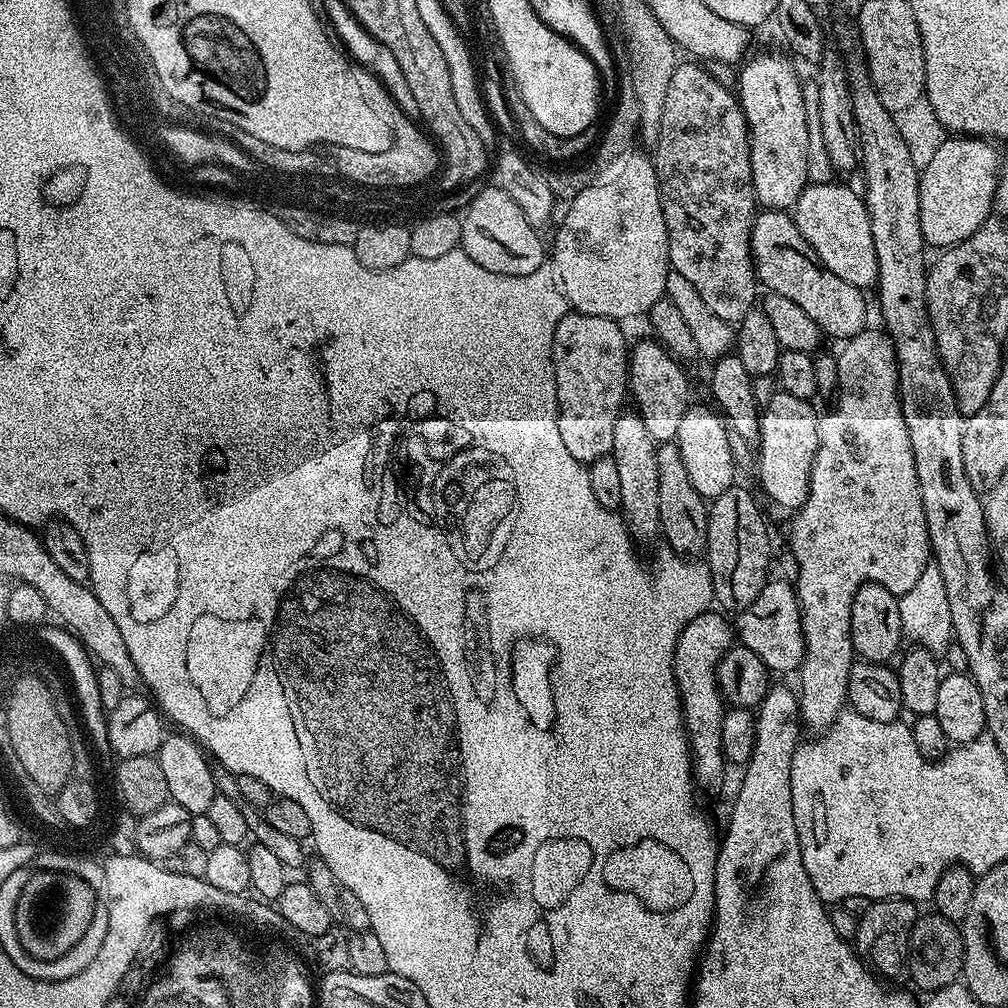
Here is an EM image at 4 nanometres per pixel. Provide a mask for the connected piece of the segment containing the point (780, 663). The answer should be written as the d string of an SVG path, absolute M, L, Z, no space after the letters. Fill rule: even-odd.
M769 579L758 594L758 598L754 598L751 606L745 608L735 617L734 632L743 647L754 650L754 654L758 654L758 658L762 658L762 662L768 667L769 673L795 673L799 669L800 663L804 661L804 635L800 629L800 601L796 598L795 587L789 581L787 584L784 580Z

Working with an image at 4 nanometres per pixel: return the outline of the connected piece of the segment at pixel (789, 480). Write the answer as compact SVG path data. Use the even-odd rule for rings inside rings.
M778 390L760 414L760 484L778 507L787 510L802 507L810 494L810 470L820 441L820 416L812 406Z

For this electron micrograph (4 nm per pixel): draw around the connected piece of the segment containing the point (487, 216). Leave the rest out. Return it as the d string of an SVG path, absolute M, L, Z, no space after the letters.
M489 186L478 194L465 209L460 221L460 248L478 266L494 270L494 274L525 276L534 274L546 263L546 244L540 241L541 233L526 222L526 214L518 210L518 202L500 188Z

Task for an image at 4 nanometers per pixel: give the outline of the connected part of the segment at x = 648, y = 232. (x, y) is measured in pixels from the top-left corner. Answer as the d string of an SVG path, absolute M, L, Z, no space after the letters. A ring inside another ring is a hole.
M635 150L619 159L608 162L607 165L601 167L600 172L596 176L592 184L586 186L581 193L570 200L567 205L568 213L564 216L564 221L560 224L560 229L556 232L556 245L550 248L550 263L556 270L556 278L560 281L560 288L564 292L564 299L568 302L568 307L573 312L581 312L582 314L594 314L602 318L610 318L617 322L625 322L631 316L642 317L648 314L652 307L659 300L665 299L667 274L670 269L668 262L668 235L666 234L666 222L664 221L664 211L662 210L662 202L660 201L660 187L658 186L658 178L656 177L656 165L651 155L643 156L643 151Z

